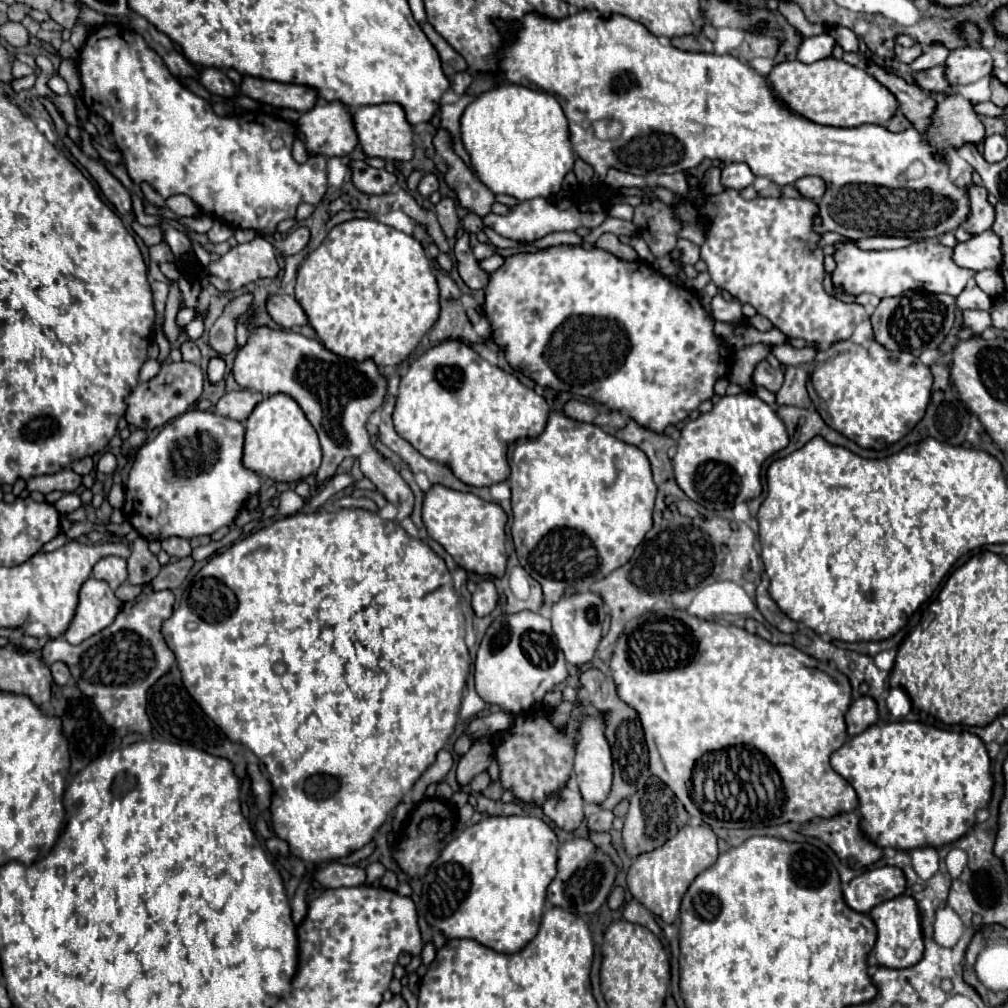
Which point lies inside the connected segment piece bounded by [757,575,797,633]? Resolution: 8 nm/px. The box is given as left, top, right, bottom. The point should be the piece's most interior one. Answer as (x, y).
(774, 615)

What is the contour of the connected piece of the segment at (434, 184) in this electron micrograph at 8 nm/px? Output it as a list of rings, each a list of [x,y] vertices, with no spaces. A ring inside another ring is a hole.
[[[427,173],[423,179],[421,179],[421,183],[418,185],[418,192],[421,193],[421,197],[429,197],[433,191],[437,191],[437,187],[439,187],[439,181],[437,181],[437,177],[433,175],[433,173]]]

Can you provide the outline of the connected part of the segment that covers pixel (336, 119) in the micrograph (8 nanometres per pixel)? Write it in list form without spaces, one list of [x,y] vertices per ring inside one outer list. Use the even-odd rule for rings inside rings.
[[[319,101],[311,111],[305,111],[299,117],[297,129],[305,137],[309,155],[343,157],[357,145],[351,115],[341,103]]]

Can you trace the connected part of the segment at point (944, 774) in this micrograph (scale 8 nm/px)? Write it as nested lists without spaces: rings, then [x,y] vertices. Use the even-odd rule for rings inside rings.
[[[901,720],[885,725],[871,725],[863,733],[851,737],[831,755],[833,769],[847,779],[859,799],[861,831],[877,847],[893,847],[911,851],[917,847],[943,847],[961,839],[973,825],[975,813],[987,807],[993,789],[991,761],[983,741],[969,733],[945,731],[923,723]]]

